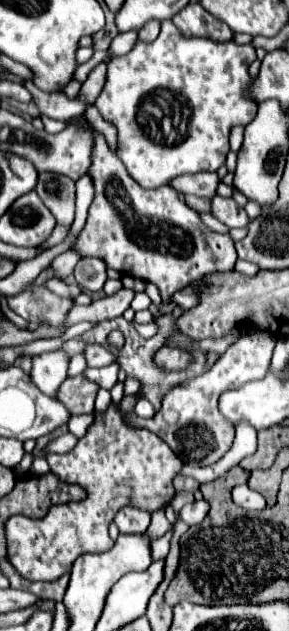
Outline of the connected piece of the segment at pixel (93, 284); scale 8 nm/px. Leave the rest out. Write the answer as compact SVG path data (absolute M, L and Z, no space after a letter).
M81 258L75 266L75 280L81 288L99 292L103 290L103 284L107 280L107 266L99 258Z

